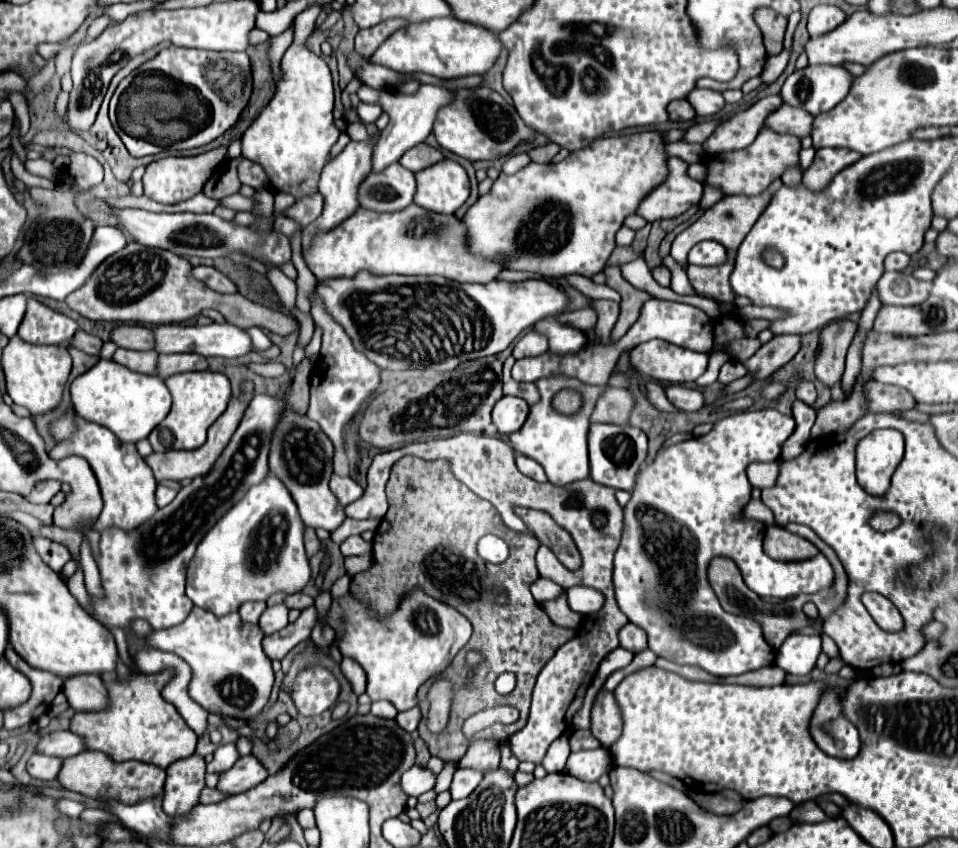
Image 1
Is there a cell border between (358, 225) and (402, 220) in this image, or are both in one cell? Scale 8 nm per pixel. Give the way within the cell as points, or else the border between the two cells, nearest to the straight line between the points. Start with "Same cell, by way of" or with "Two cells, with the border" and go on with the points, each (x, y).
Same cell, by way of (380, 224)

